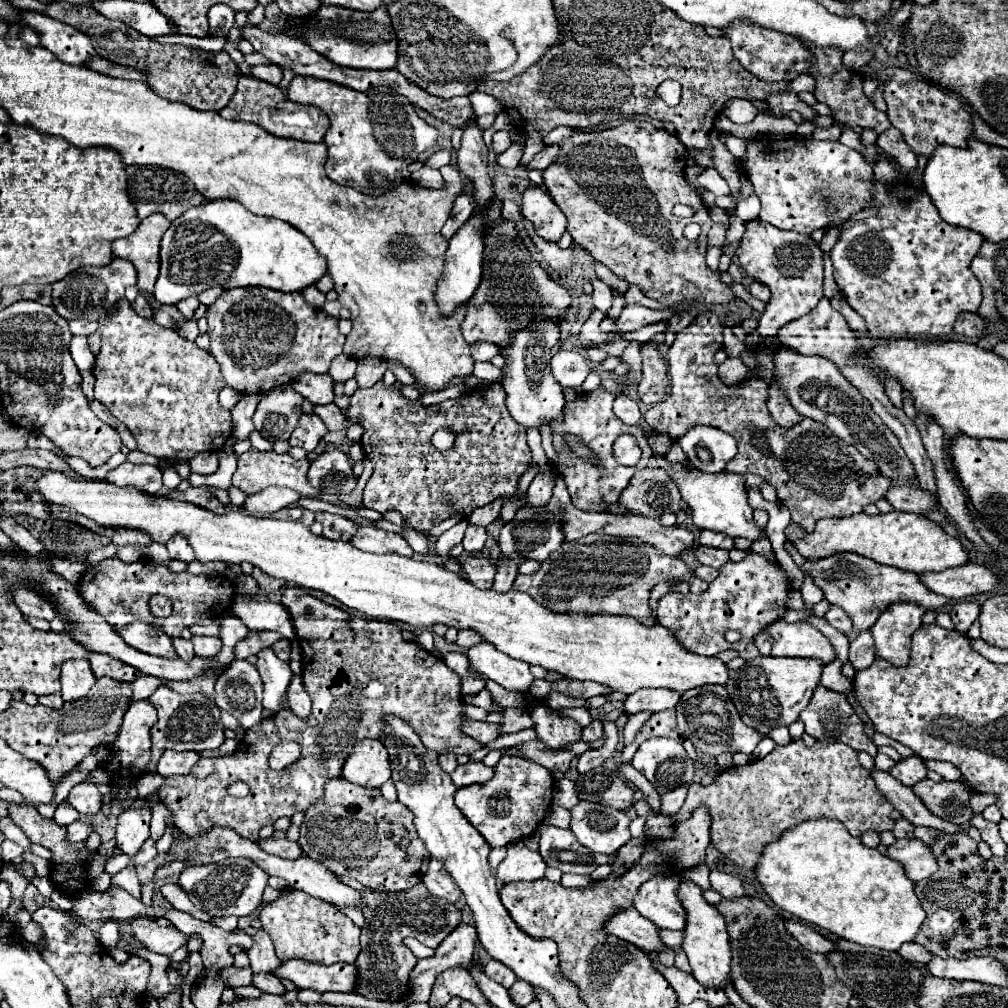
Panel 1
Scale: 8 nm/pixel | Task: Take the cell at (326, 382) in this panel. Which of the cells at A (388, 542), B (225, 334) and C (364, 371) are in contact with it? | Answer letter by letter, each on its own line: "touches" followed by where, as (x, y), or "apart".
A: apart
B: touches (310, 372)
C: apart

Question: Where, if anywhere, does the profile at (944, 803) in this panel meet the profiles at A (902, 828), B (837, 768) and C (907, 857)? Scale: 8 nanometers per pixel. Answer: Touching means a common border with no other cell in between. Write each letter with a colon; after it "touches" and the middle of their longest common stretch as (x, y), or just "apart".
A: apart
B: apart
C: apart

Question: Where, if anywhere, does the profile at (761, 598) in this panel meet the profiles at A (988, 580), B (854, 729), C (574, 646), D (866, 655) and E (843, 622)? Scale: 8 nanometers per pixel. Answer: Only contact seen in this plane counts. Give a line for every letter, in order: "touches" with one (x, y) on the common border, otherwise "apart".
A: apart
B: apart
C: touches (680, 643)
D: apart
E: apart

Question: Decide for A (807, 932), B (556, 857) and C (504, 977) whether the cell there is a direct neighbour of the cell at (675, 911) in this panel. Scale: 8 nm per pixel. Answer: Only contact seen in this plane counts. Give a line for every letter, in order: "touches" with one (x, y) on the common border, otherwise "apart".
A: apart
B: apart
C: apart

